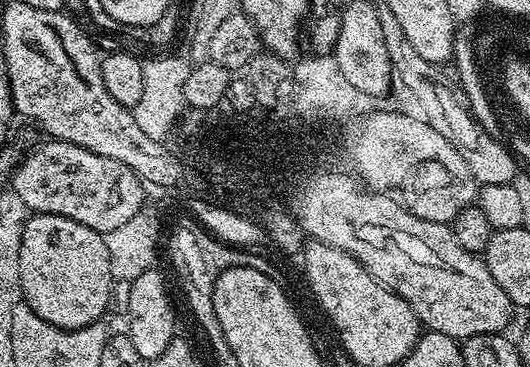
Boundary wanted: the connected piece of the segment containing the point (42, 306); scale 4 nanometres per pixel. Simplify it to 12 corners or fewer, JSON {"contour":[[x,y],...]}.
{"contour":[[68,216],[22,227],[21,297],[65,330],[111,305],[106,239]]}

